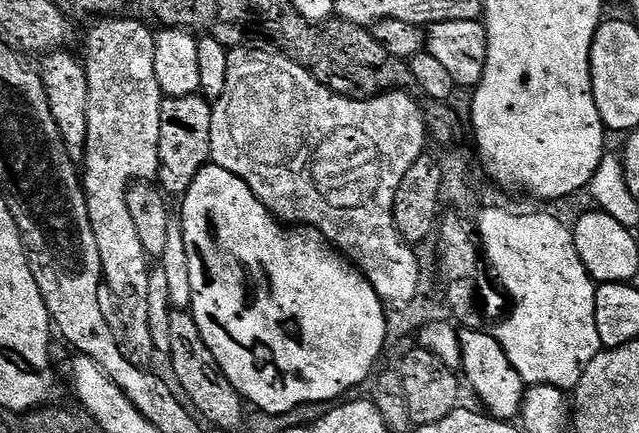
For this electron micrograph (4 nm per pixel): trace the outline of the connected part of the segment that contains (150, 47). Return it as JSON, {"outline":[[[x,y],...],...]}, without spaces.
{"outline":[[[102,18],[95,24],[98,25],[86,36],[84,55],[88,86],[88,142],[84,161],[86,172],[84,168],[80,179],[86,191],[92,234],[96,234],[96,250],[100,250],[102,278],[108,292],[110,288],[118,303],[118,316],[122,319],[121,339],[125,347],[127,344],[134,351],[135,361],[146,362],[154,352],[148,322],[151,265],[140,234],[136,234],[136,226],[132,226],[126,195],[131,184],[150,182],[158,175],[160,106],[164,97],[160,82],[156,82],[155,33],[140,20]]]}

